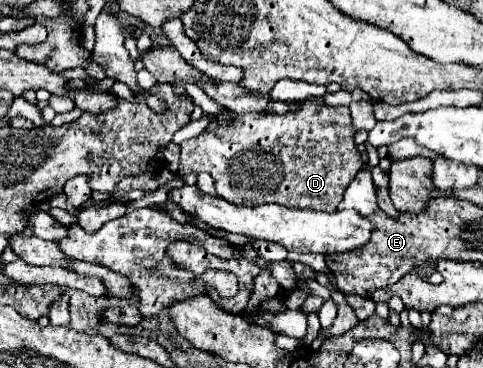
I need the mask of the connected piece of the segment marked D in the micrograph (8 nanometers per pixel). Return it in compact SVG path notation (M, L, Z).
M319 97L303 101L297 111L285 115L233 113L221 109L217 115L211 115L205 133L181 143L181 173L209 173L215 179L215 193L235 205L255 207L277 203L299 209L311 207L317 211L335 211L345 189L363 167L353 135L349 107L325 107Z

